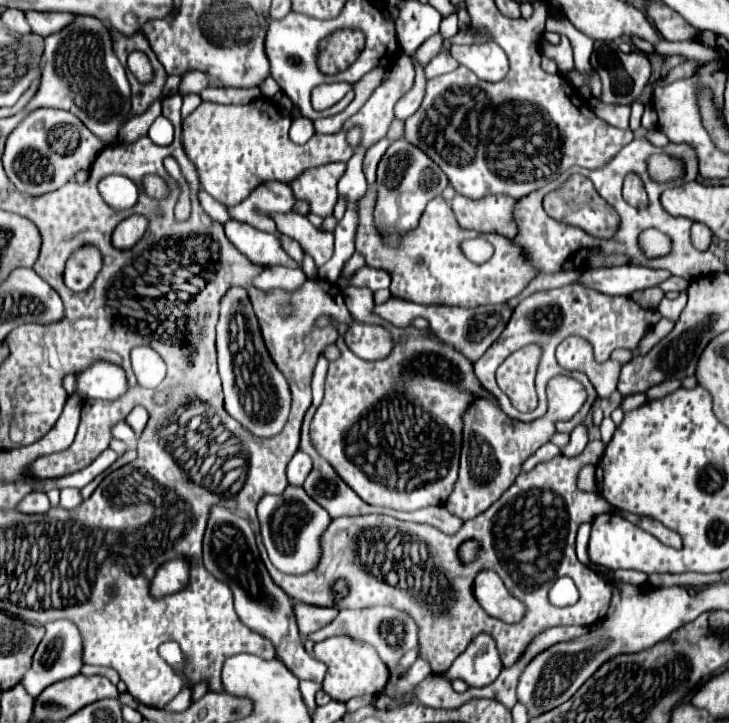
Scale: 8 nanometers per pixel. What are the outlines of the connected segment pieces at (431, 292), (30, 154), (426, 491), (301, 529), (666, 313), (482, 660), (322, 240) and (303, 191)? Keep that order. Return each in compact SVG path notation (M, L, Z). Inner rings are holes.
M368 190L358 201L358 226L355 236L355 250L367 258L367 266L383 268L391 274L391 294L409 302L433 302L435 306L487 306L487 304L501 304L507 302L513 296L519 296L521 290L529 284L531 278L535 278L539 272L533 270L525 262L525 254L519 246L515 246L511 240L499 234L479 234L479 232L467 232L463 230L451 212L451 206L441 198L433 198L425 212L421 214L419 226L407 234L403 234L397 246L387 246L375 228L373 217L377 193ZM465 238L485 238L493 244L495 254L485 264L473 264L469 262L459 244ZM417 260L423 260L417 264Z
M39 108L11 132L3 154L3 166L9 180L21 194L41 196L67 184L75 172L87 170L101 150L101 138L97 138L71 112Z
M349 288L345 304L351 318L361 324L379 324L391 332L395 342L391 354L383 360L361 360L345 344L337 340L341 358L329 364L325 398L311 420L311 442L333 470L345 480L355 494L371 506L385 506L395 510L419 510L433 504L445 504L453 492L461 452L461 416L477 396L489 396L473 374L473 364L455 348L437 338L429 338L429 330L395 328L373 314L373 292L365 288Z
M287 486L279 496L263 496L257 514L261 522L263 544L269 552L269 560L277 570L293 576L315 570L321 558L321 534L327 530L331 518L315 500L305 494L303 488Z
M684 290L680 292L680 295L676 299L671 300L669 298L663 298L657 310L661 312L661 316L663 316L663 318L669 318L669 320L677 322L679 314L681 314L682 310L686 306L687 299L687 290Z
M479 634L469 648L457 656L457 660L451 664L451 668L441 674L445 680L463 680L471 688L483 688L489 686L501 672L501 660L495 648L495 642L487 634Z
M297 212L275 216L277 230L299 242L305 254L309 254L317 266L323 266L333 256L333 234L315 228L307 216Z
M343 162L325 164L319 168L309 168L305 174L299 174L297 180L289 182L297 200L309 202L309 212L327 218L333 214L337 202L337 183L345 172Z

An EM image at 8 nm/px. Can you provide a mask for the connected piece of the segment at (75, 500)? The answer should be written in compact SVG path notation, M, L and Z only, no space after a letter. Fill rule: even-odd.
M63 488L61 490L61 502L59 506L61 508L67 508L67 510L73 510L81 504L81 494L75 490L75 488Z

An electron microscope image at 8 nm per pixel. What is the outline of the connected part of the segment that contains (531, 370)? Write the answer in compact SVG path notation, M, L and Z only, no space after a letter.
M531 344L513 352L497 370L499 388L509 396L519 412L531 412L537 408L535 372L539 360L541 348Z

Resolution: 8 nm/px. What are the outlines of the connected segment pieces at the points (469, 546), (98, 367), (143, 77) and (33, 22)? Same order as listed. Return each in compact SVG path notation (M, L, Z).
M477 540L463 542L459 554L461 554L461 560L463 560L463 562L475 562L477 556L479 556L479 542L477 542Z
M95 362L77 374L77 394L83 398L115 400L129 390L125 370L111 362Z
M131 52L127 58L127 66L137 80L141 80L141 82L153 80L153 66L143 52Z
M25 12L27 16L27 22L31 26L31 30L39 36L49 36L49 34L55 34L57 30L65 28L67 22L73 22L73 14L69 12Z

